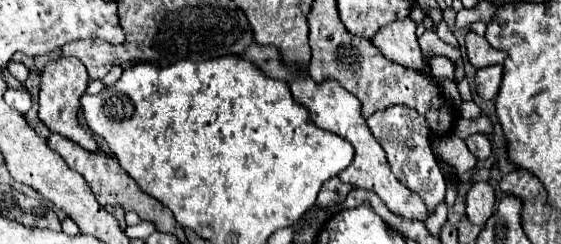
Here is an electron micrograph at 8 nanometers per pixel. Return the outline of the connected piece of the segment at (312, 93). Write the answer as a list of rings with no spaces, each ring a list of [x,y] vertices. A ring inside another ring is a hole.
[[[308,72],[294,74],[294,80],[290,82],[290,90],[292,90],[292,96],[310,110],[310,118],[314,120],[314,124],[318,128],[334,132],[334,134],[346,138],[354,146],[356,156],[354,156],[352,164],[338,174],[338,178],[342,182],[348,182],[348,184],[352,184],[356,188],[366,188],[366,190],[376,192],[386,202],[390,212],[394,212],[394,214],[398,214],[402,218],[420,220],[420,222],[424,222],[428,218],[428,212],[426,212],[426,206],[422,204],[422,200],[416,194],[412,194],[406,186],[402,186],[396,180],[396,176],[390,172],[390,164],[386,160],[386,154],[382,152],[380,144],[372,136],[372,132],[370,132],[370,128],[366,124],[366,118],[362,116],[362,104],[358,104],[354,94],[346,92],[346,88],[342,88],[334,80],[314,82]]]

